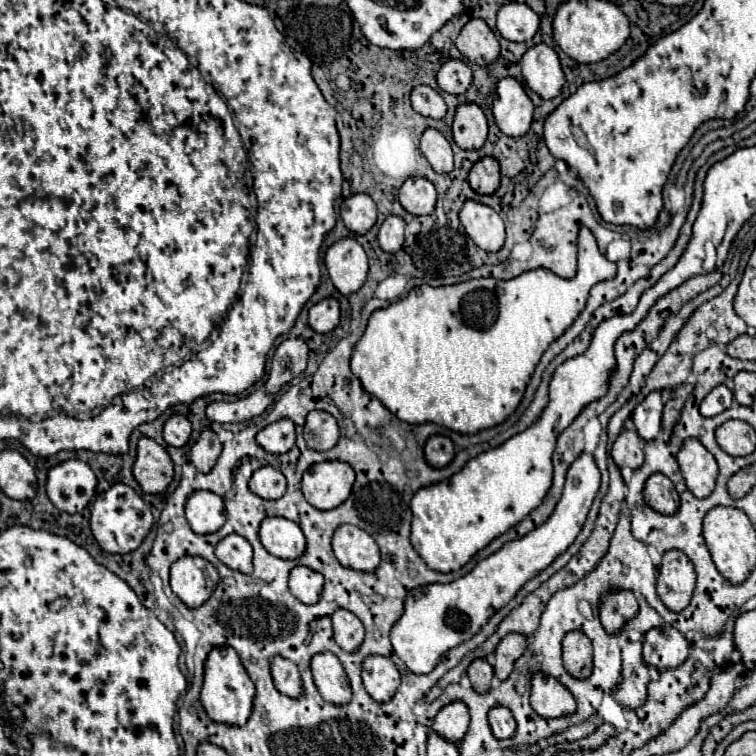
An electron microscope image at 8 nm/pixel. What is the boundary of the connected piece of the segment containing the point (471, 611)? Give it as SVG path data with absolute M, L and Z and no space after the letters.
M581 453L581 457L571 463L563 495L543 525L515 541L505 543L499 551L479 561L465 577L459 577L451 583L429 583L411 589L405 597L403 613L391 629L393 649L407 665L407 669L413 673L429 673L447 649L471 639L481 629L481 625L487 623L493 611L507 605L515 597L525 581L549 567L553 559L559 557L581 531L581 525L585 523L591 503L599 491L599 481L601 473L593 455Z

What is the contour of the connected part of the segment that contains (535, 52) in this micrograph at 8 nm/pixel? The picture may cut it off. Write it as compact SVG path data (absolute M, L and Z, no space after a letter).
M545 43L529 47L521 59L521 69L527 85L545 99L551 99L561 93L565 83L559 57L555 49Z

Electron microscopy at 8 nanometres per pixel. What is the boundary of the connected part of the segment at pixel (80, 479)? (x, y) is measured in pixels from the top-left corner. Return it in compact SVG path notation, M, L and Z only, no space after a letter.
M79 459L63 461L47 473L47 495L51 503L67 513L79 513L91 501L97 479L87 463Z

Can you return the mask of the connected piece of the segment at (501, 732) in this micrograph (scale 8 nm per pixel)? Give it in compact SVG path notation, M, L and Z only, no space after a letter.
M495 705L489 711L489 725L491 725L491 731L497 739L511 737L515 733L515 727L517 727L515 719L513 719L513 713L503 705Z

